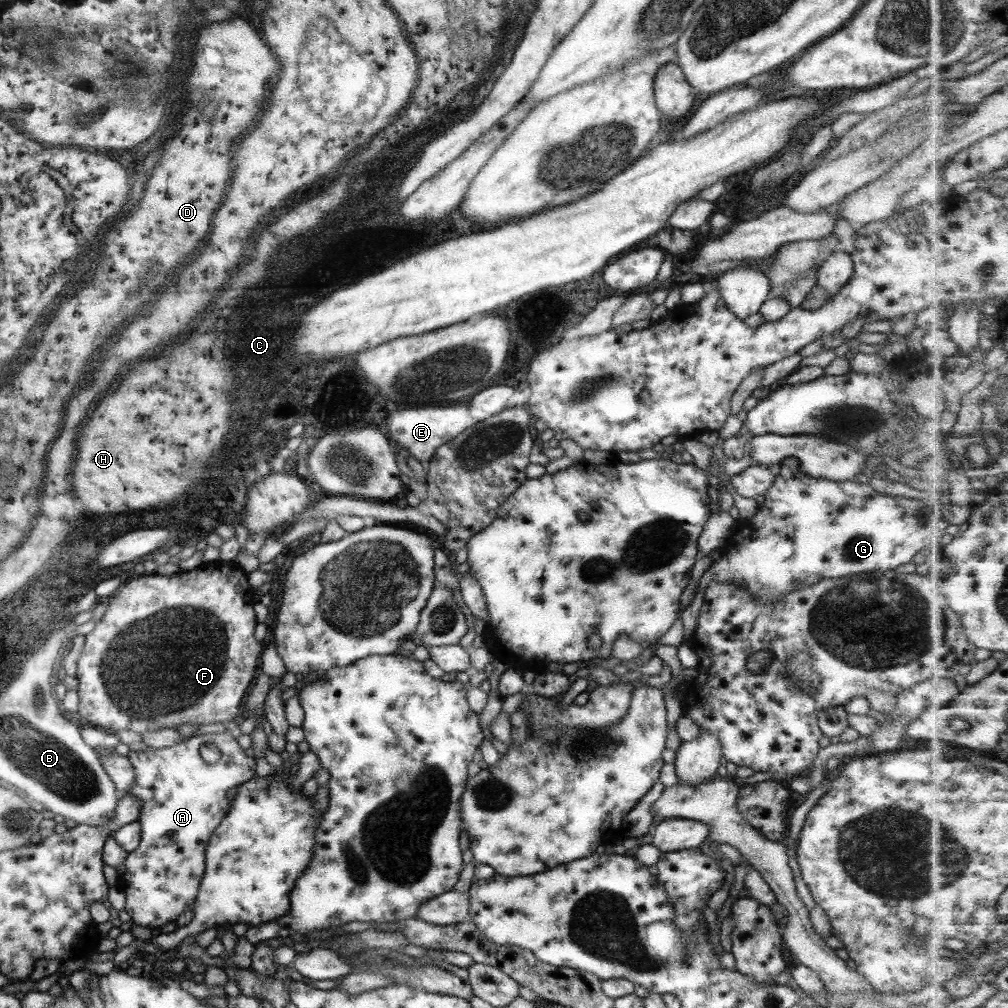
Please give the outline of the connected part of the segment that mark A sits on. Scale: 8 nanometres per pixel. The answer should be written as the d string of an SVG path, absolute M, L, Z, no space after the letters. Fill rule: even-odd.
M225 731L193 735L180 740L169 748L150 748L149 751L130 751L126 755L134 770L134 781L127 793L137 800L140 826L140 842L124 858L123 874L116 886L123 891L124 910L130 921L150 929L159 928L185 910L192 910L195 895L205 869L205 846L209 835L217 828L229 811L230 801L226 798L227 790L254 778L255 760L247 757L233 736ZM205 742L215 744L220 757L214 763L205 763L197 749Z

